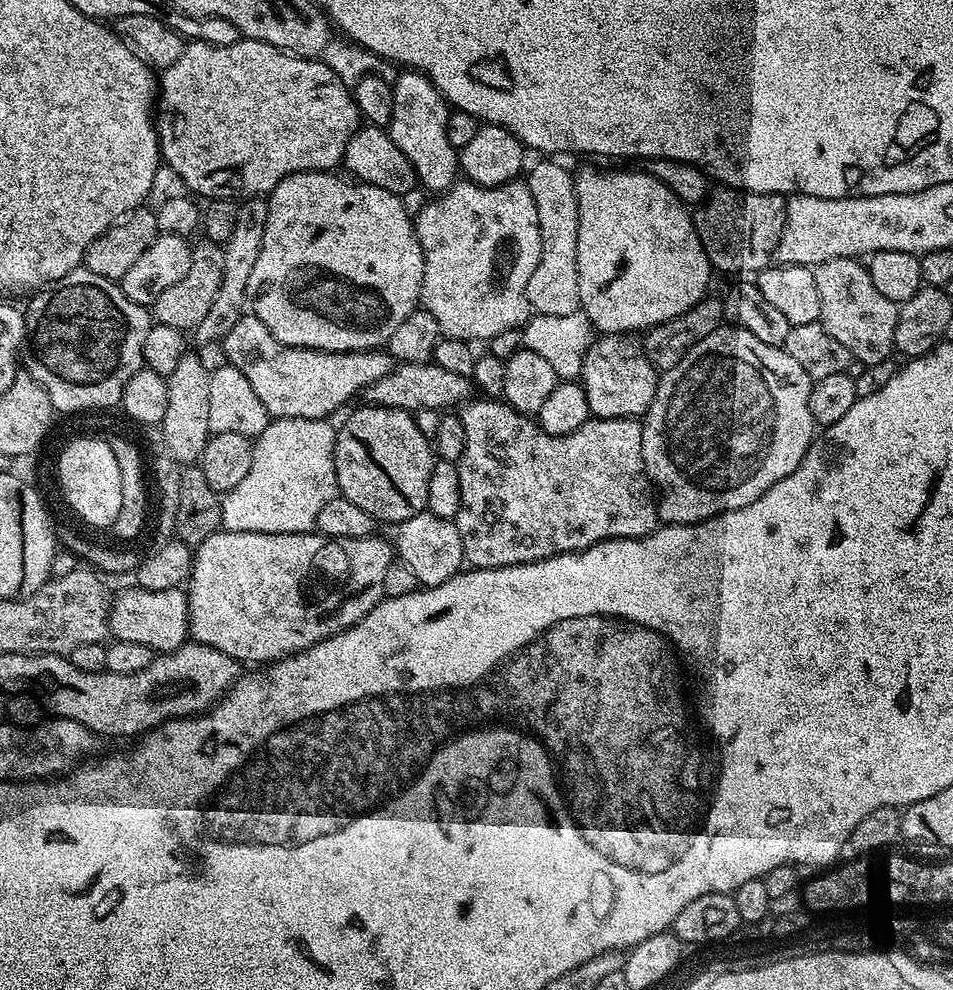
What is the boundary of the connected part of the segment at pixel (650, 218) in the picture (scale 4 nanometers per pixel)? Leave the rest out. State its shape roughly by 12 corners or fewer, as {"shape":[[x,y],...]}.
{"shape":[[575,169],[580,306],[636,334],[705,299],[694,216],[651,171]]}

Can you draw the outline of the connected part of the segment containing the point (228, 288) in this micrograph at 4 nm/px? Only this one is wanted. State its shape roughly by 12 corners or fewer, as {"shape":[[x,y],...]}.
{"shape":[[239,201],[223,244],[218,294],[194,330],[221,341],[245,315],[268,202]]}

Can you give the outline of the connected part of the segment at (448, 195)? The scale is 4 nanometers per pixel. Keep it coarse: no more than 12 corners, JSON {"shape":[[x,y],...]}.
{"shape":[[460,178],[414,216],[423,311],[490,342],[530,319],[538,210]]}

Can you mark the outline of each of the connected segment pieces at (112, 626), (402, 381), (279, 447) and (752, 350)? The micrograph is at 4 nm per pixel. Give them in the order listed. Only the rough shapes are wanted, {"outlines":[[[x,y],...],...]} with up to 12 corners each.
{"outlines":[[[124,588],[108,609],[111,635],[175,652],[189,639],[180,588]],[[435,362],[397,363],[364,389],[378,408],[455,409],[471,376]],[[273,419],[220,501],[226,532],[310,532],[337,429]],[[719,326],[659,377],[664,524],[750,506],[818,432],[783,347]]]}

